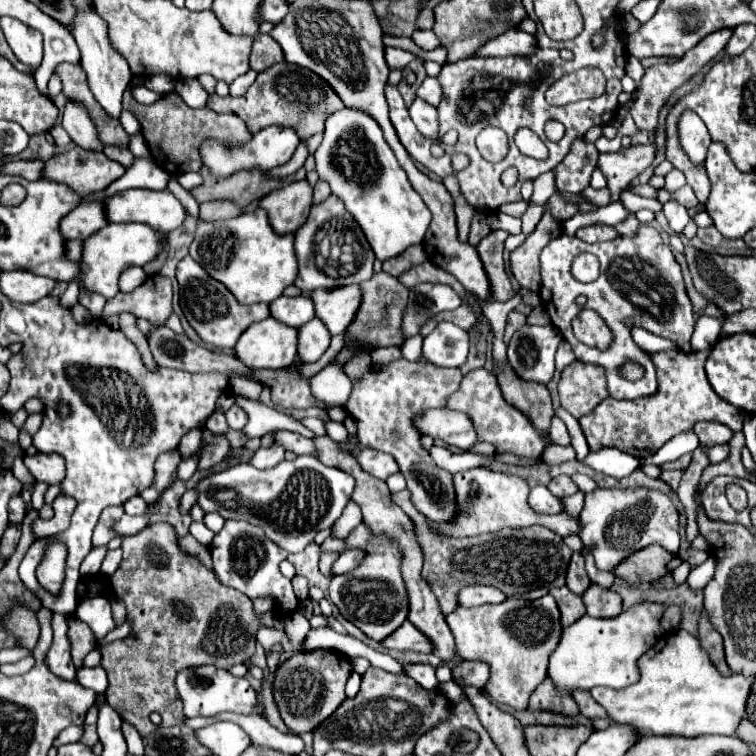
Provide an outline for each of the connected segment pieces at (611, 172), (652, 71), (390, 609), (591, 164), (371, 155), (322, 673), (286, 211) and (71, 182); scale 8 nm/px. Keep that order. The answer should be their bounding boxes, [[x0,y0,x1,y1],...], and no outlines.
[[599,144,655,200],[631,28,731,130],[329,524,409,642],[555,138,599,192],[315,108,431,262],[275,650,351,734],[259,180,313,234],[43,146,125,196]]

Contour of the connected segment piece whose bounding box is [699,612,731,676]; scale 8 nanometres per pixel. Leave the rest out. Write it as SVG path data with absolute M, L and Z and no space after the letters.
M703 612L701 620L699 620L699 642L701 642L701 648L709 654L709 660L711 664L723 674L723 676L729 676L731 670L725 662L725 656L723 656L723 640L719 636L717 630L713 630L713 626L709 624L707 620L707 614Z

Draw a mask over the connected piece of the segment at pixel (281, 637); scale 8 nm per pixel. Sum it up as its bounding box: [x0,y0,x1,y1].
[257,627,289,657]

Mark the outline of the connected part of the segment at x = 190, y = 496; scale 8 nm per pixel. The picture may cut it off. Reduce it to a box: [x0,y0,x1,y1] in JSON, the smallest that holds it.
[179,489,197,514]

